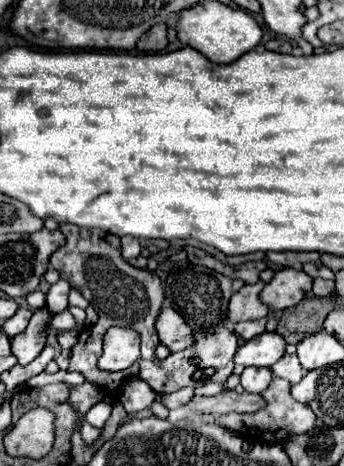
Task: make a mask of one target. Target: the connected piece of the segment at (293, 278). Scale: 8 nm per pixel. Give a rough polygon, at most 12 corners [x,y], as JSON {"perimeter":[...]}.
{"perimeter":[[281,268],[261,290],[271,310],[299,304],[313,278]]}

